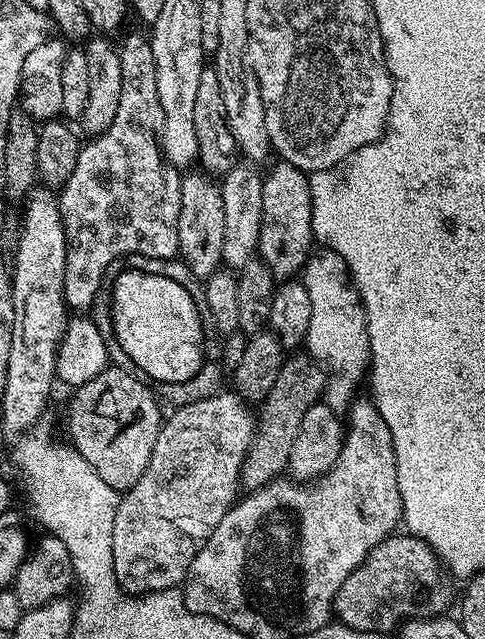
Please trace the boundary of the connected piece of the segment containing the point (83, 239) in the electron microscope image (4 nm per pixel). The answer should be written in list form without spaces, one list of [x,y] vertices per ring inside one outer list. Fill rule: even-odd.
[[[128,34],[124,43],[119,43],[120,59],[122,60],[122,96],[118,100],[118,113],[101,134],[89,137],[83,143],[78,152],[78,164],[74,164],[74,172],[66,180],[66,184],[59,191],[58,201],[60,204],[60,219],[64,221],[64,235],[66,236],[66,272],[64,273],[64,301],[73,311],[84,312],[88,306],[91,307],[96,300],[99,284],[103,272],[112,261],[119,258],[127,259],[128,254],[141,254],[144,258],[176,258],[180,253],[178,244],[178,212],[180,211],[180,184],[174,177],[168,178],[170,167],[164,150],[160,146],[160,138],[164,134],[164,117],[162,116],[162,100],[158,100],[158,72],[154,64],[154,52],[151,41],[140,34]]]

